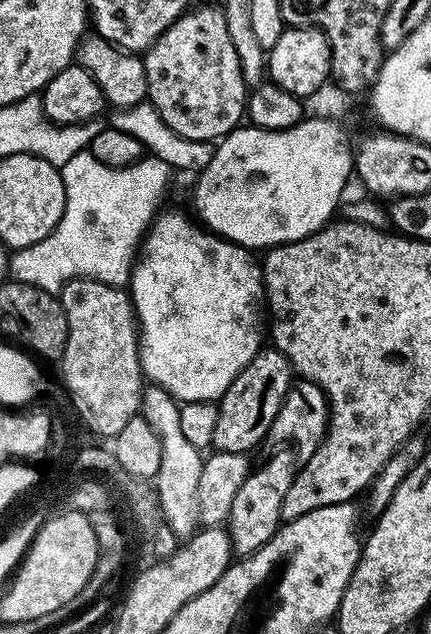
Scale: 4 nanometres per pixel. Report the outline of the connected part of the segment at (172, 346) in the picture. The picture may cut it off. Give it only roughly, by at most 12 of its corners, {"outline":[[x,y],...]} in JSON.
{"outline":[[162,209],[127,293],[141,373],[217,402],[262,349],[252,249]]}

